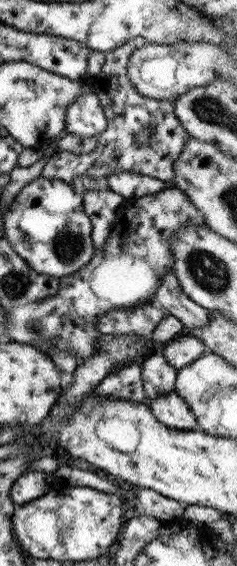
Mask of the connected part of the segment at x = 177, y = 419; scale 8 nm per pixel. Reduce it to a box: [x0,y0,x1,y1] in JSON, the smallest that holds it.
[148,390,195,430]

